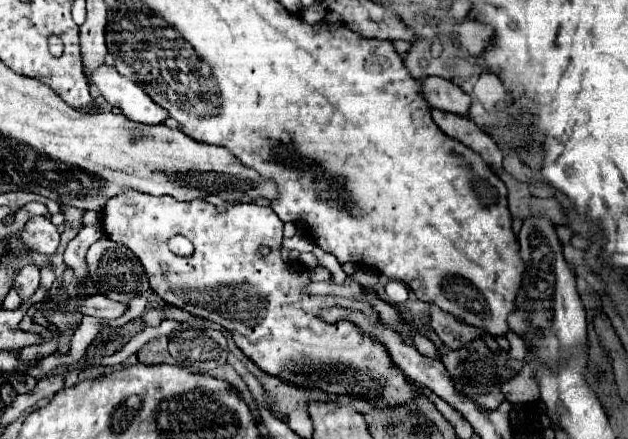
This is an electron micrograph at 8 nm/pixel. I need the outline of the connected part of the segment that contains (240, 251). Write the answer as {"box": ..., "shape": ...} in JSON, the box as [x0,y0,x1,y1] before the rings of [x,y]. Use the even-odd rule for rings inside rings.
{"box":[102,189,418,407],"shape":[[[128,189],[126,193],[106,201],[102,209],[102,227],[104,235],[108,235],[116,243],[126,245],[140,259],[142,267],[148,273],[152,291],[156,291],[168,305],[222,325],[232,333],[238,349],[242,349],[242,353],[264,373],[278,377],[288,385],[322,389],[328,395],[368,399],[374,407],[398,407],[418,397],[418,391],[392,363],[382,343],[374,341],[368,333],[362,333],[362,329],[358,329],[352,321],[326,323],[322,321],[322,317],[318,317],[318,309],[326,309],[326,305],[346,305],[346,309],[366,313],[370,321],[380,321],[378,311],[372,309],[368,299],[338,297],[336,301],[336,297],[316,297],[304,293],[304,289],[310,285],[310,269],[302,267],[300,261],[284,261],[280,257],[282,221],[270,207],[240,203],[230,205],[230,209],[220,215],[214,205],[204,199],[180,203],[174,197],[152,197],[148,193],[134,193],[132,189]],[[174,235],[184,235],[192,241],[194,253],[190,257],[178,257],[168,249],[168,239]],[[262,245],[268,245],[272,249],[270,255],[258,257],[258,249]]]}

